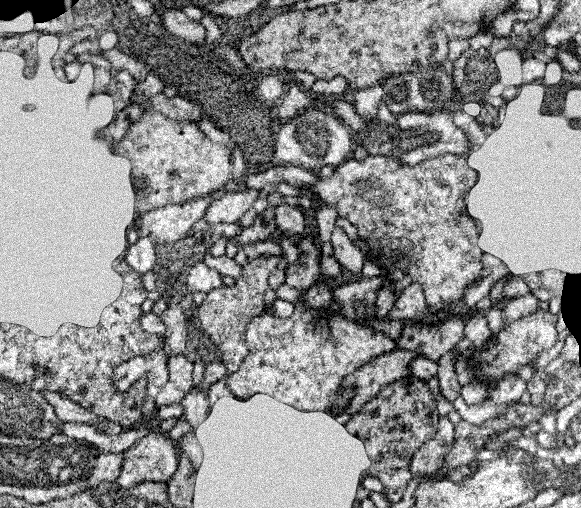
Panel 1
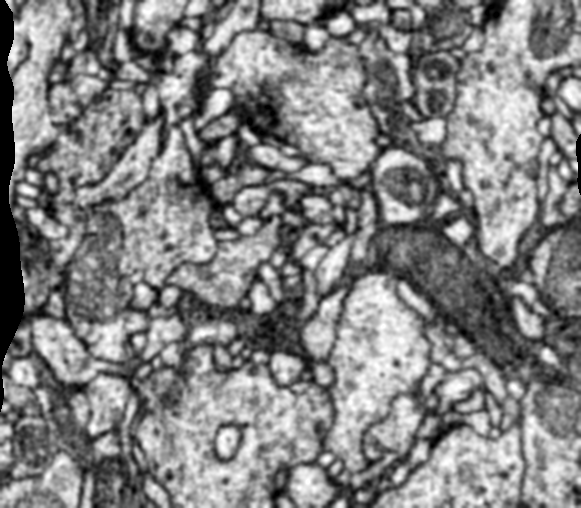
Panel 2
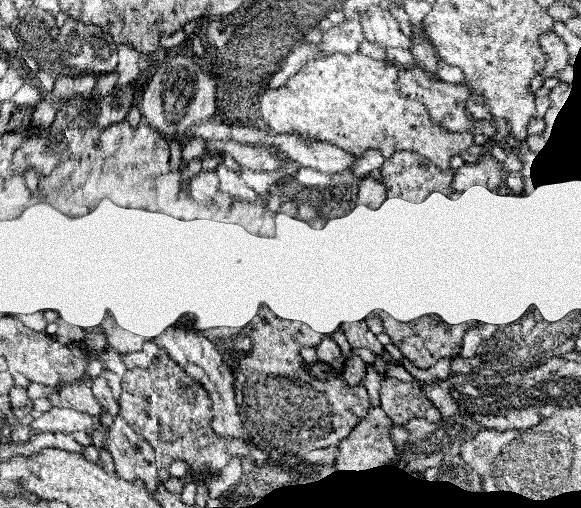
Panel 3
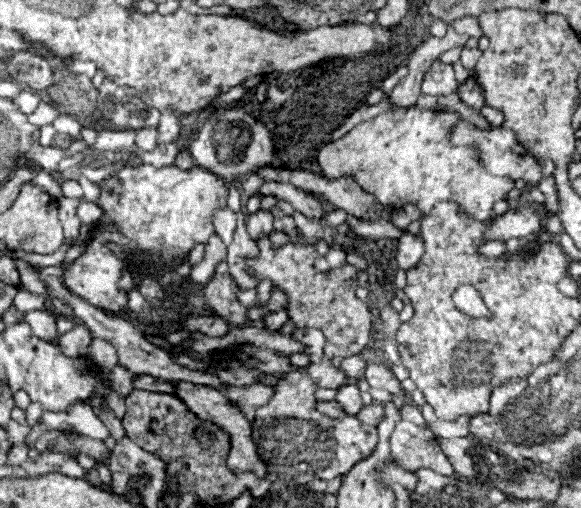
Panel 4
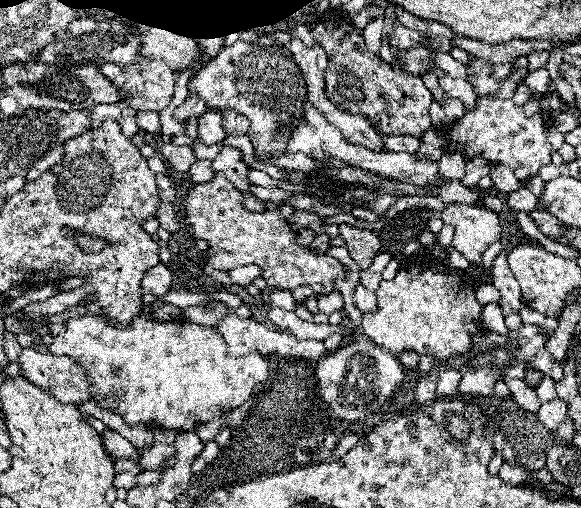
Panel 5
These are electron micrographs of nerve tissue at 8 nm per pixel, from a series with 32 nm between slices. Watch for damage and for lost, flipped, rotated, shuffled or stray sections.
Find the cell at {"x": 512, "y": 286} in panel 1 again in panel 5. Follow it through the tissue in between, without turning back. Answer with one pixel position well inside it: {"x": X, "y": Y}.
{"x": 522, "y": 198}

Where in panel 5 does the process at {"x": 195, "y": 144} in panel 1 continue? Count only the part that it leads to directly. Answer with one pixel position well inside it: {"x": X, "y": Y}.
{"x": 169, "y": 373}

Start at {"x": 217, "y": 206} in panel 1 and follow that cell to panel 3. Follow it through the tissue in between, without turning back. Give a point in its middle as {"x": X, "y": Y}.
{"x": 259, "y": 159}

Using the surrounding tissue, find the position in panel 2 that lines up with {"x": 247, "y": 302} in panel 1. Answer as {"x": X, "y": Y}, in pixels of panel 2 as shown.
{"x": 231, "y": 256}

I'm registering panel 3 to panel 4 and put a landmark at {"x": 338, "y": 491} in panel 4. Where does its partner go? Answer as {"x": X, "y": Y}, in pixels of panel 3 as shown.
{"x": 339, "y": 459}

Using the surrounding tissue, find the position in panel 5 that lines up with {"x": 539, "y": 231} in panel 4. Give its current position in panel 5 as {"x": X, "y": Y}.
{"x": 16, "y": 306}

